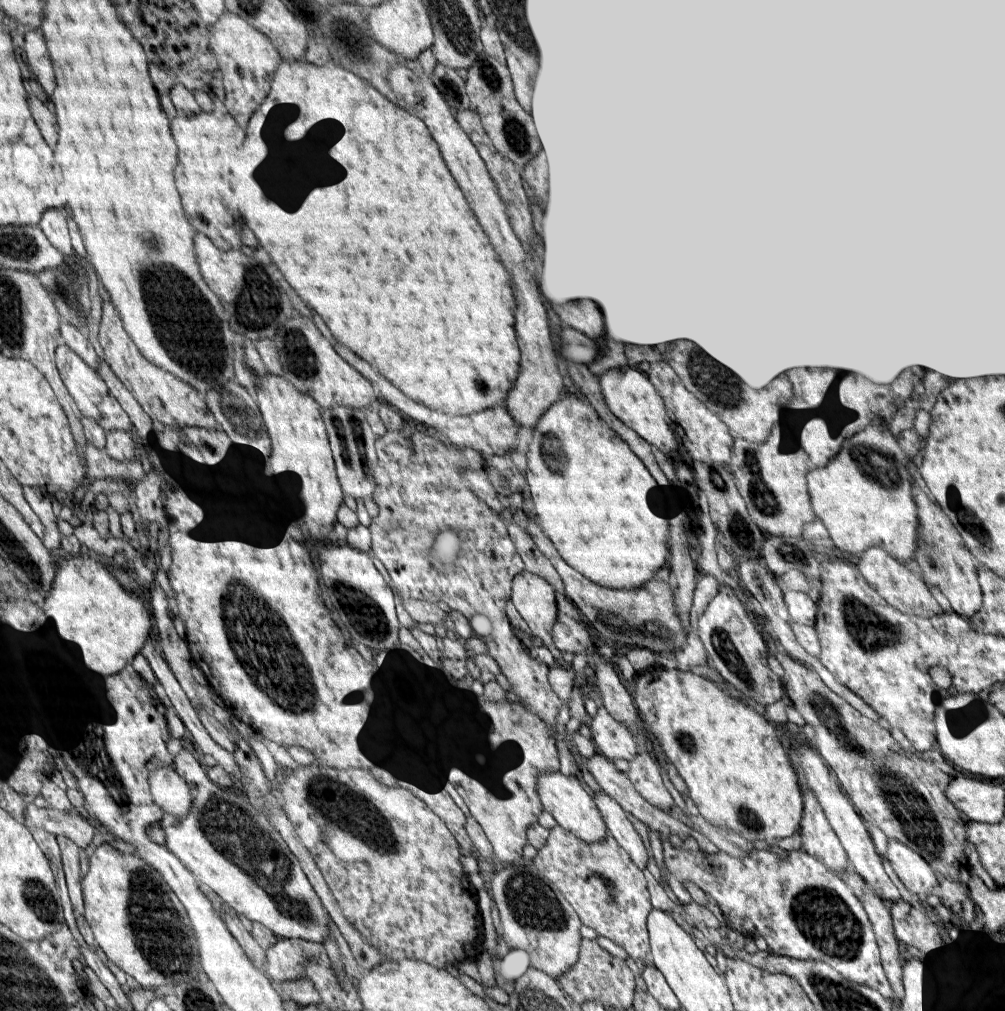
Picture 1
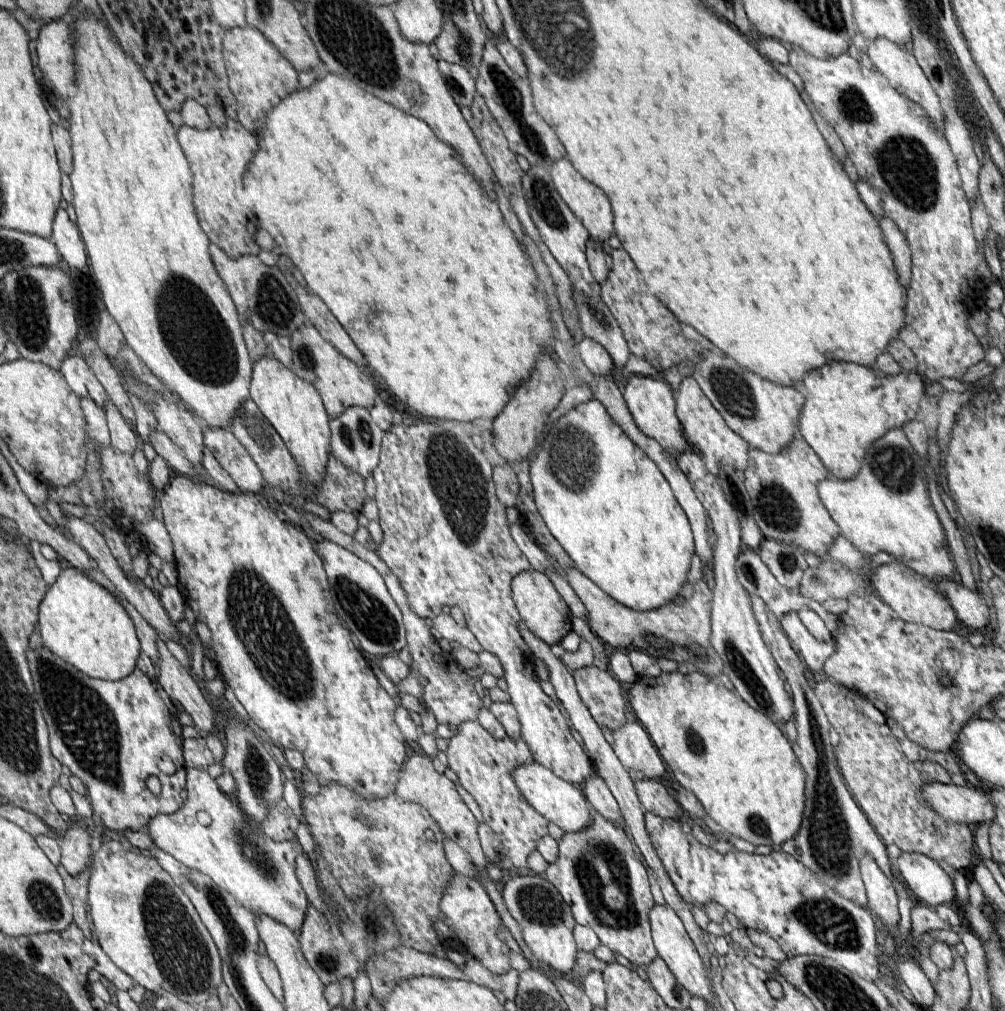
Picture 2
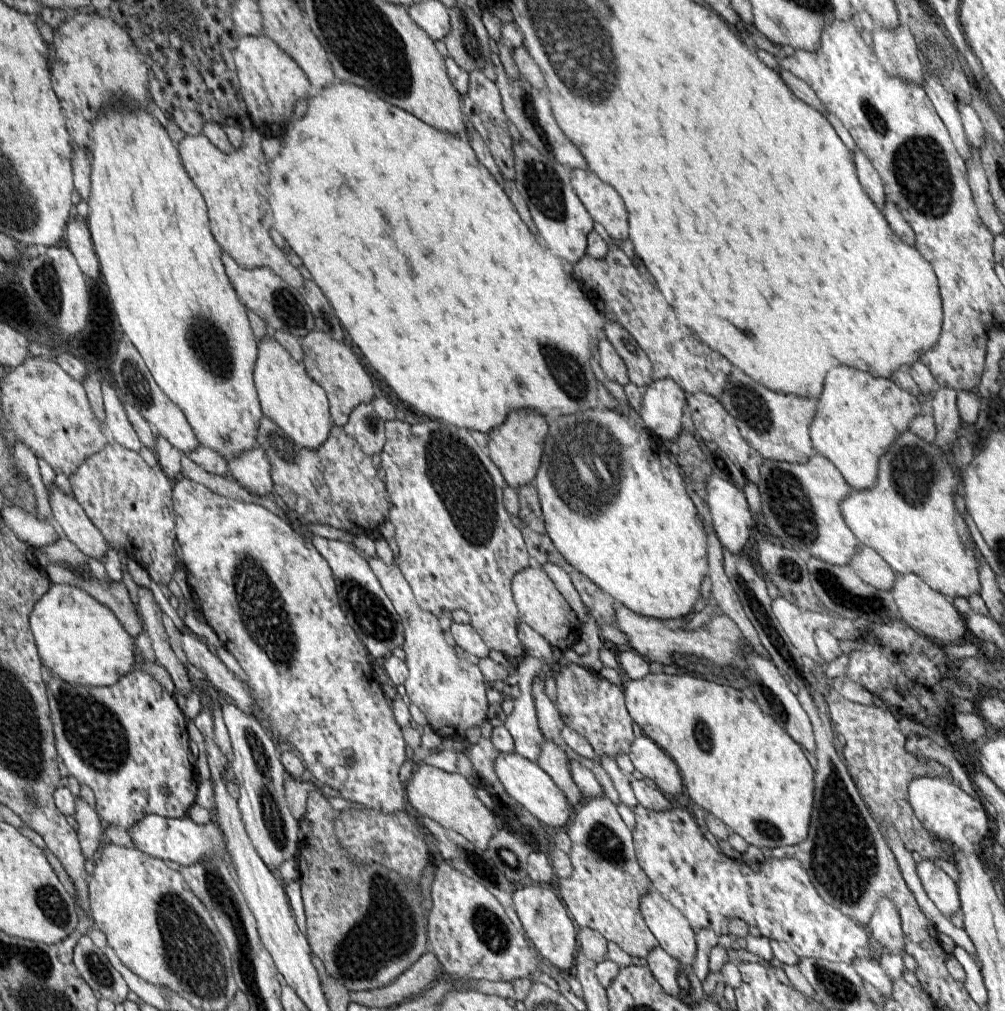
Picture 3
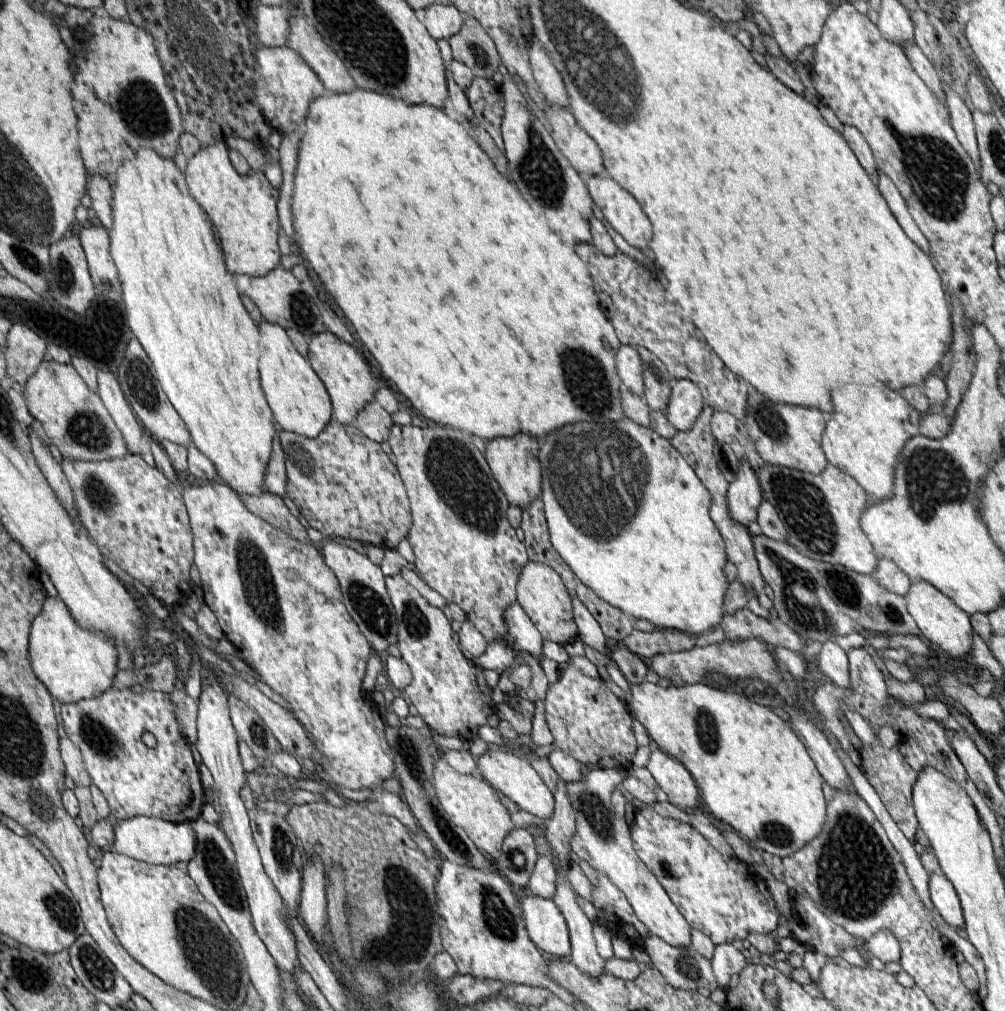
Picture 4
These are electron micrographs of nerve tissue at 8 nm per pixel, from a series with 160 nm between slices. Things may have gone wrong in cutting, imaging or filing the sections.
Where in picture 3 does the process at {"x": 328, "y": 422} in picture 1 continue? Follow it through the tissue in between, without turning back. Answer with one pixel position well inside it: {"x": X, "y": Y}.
{"x": 365, "y": 427}

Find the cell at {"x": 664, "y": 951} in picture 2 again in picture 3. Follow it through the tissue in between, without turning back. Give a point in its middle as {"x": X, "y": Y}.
{"x": 675, "y": 935}

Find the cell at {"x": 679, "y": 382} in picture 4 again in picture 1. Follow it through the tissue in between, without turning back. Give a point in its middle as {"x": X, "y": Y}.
{"x": 631, "y": 396}

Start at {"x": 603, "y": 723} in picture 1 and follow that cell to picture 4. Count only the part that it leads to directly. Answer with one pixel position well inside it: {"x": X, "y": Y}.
{"x": 669, "y": 774}

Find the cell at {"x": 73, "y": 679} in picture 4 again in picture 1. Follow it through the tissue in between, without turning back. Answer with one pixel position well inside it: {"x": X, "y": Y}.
{"x": 99, "y": 621}

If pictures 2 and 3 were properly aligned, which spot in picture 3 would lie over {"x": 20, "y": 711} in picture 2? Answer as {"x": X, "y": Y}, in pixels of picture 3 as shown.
{"x": 20, "y": 711}

